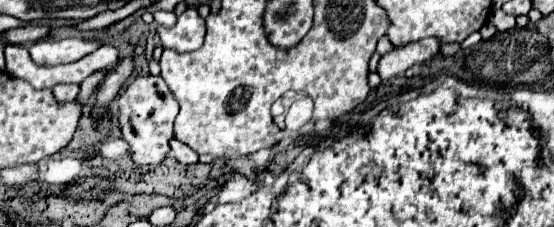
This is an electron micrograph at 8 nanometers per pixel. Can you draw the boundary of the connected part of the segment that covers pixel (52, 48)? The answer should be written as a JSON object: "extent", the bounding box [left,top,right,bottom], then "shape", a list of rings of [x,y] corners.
{"extent":[28,37,102,65],"shape":[[[70,37],[70,39],[60,39],[60,41],[36,41],[28,47],[30,57],[36,65],[62,65],[62,63],[72,63],[82,59],[84,55],[96,51],[102,43],[94,37]]]}

